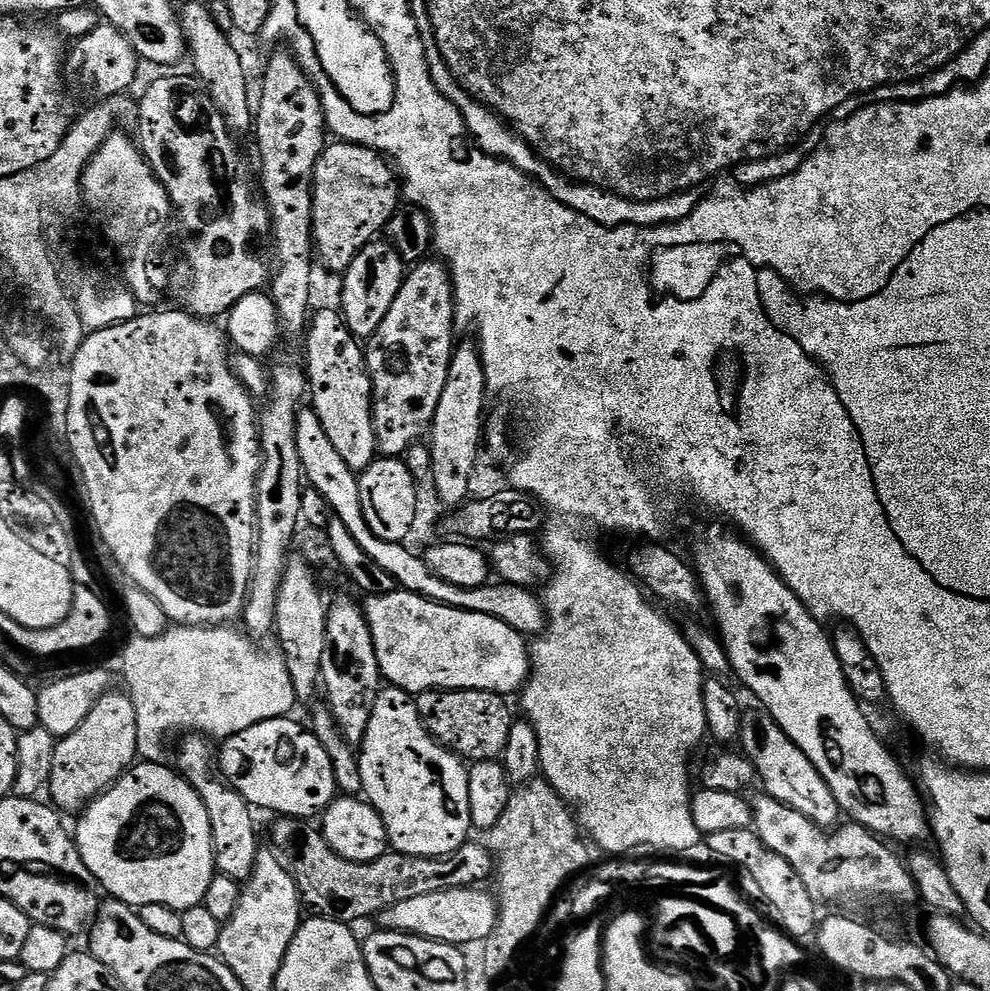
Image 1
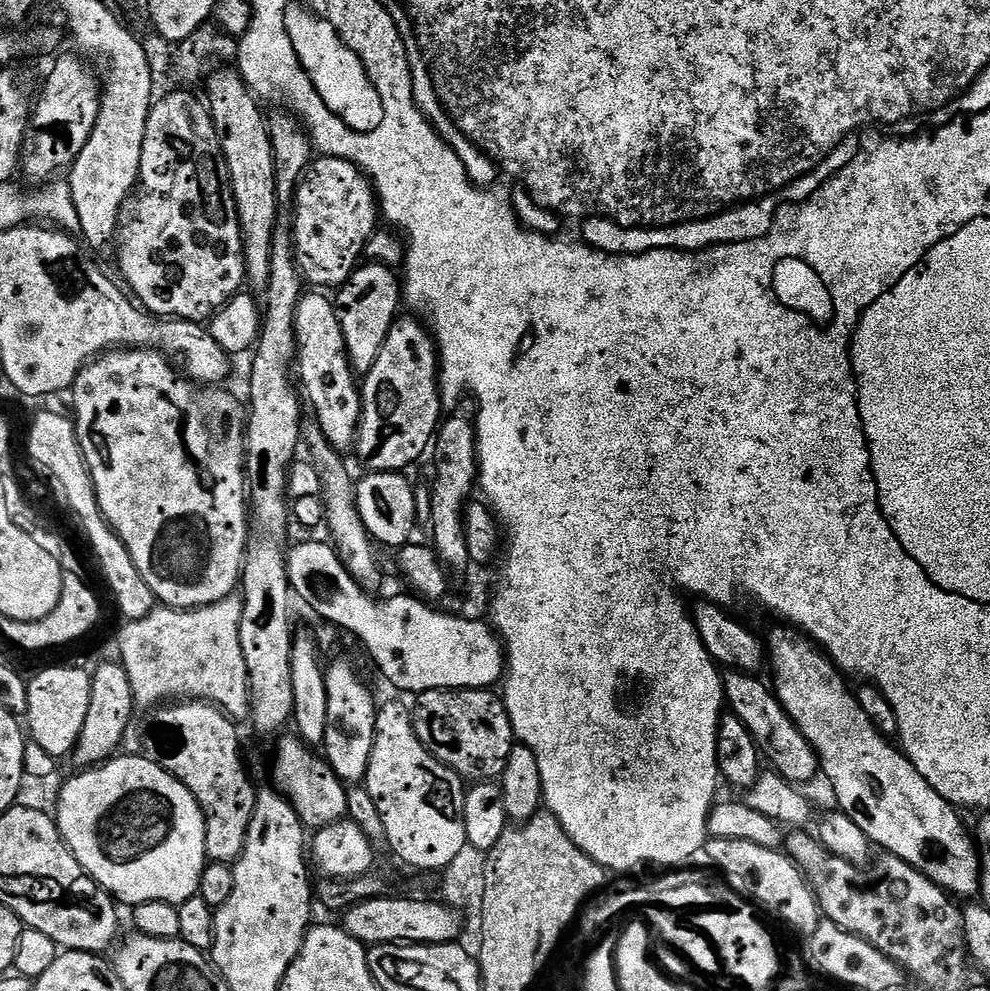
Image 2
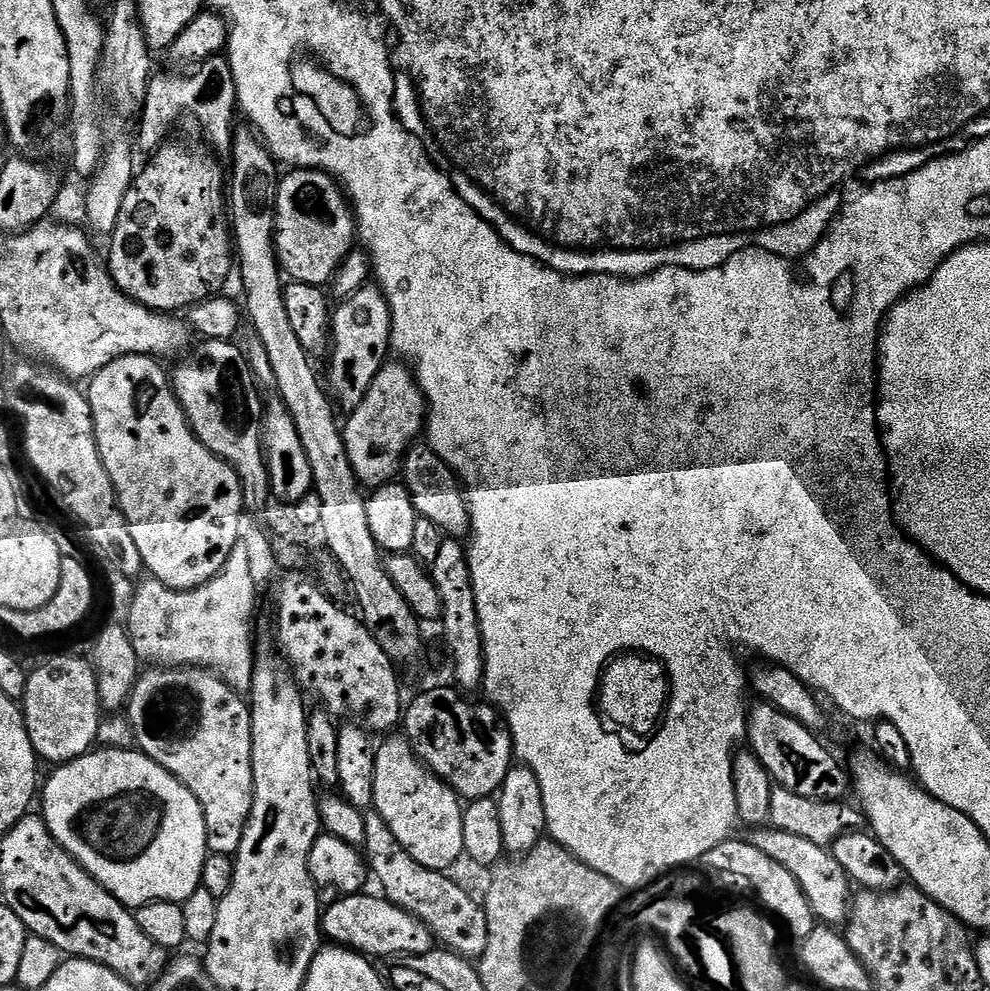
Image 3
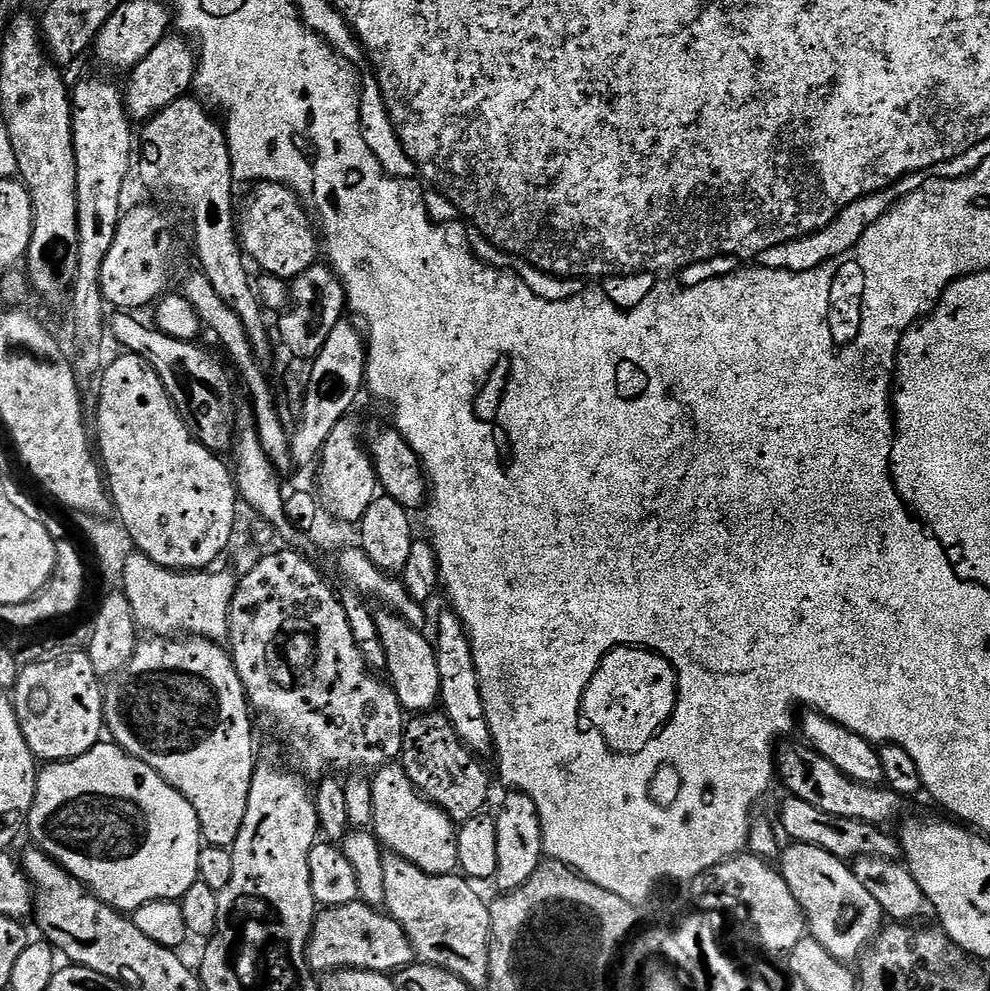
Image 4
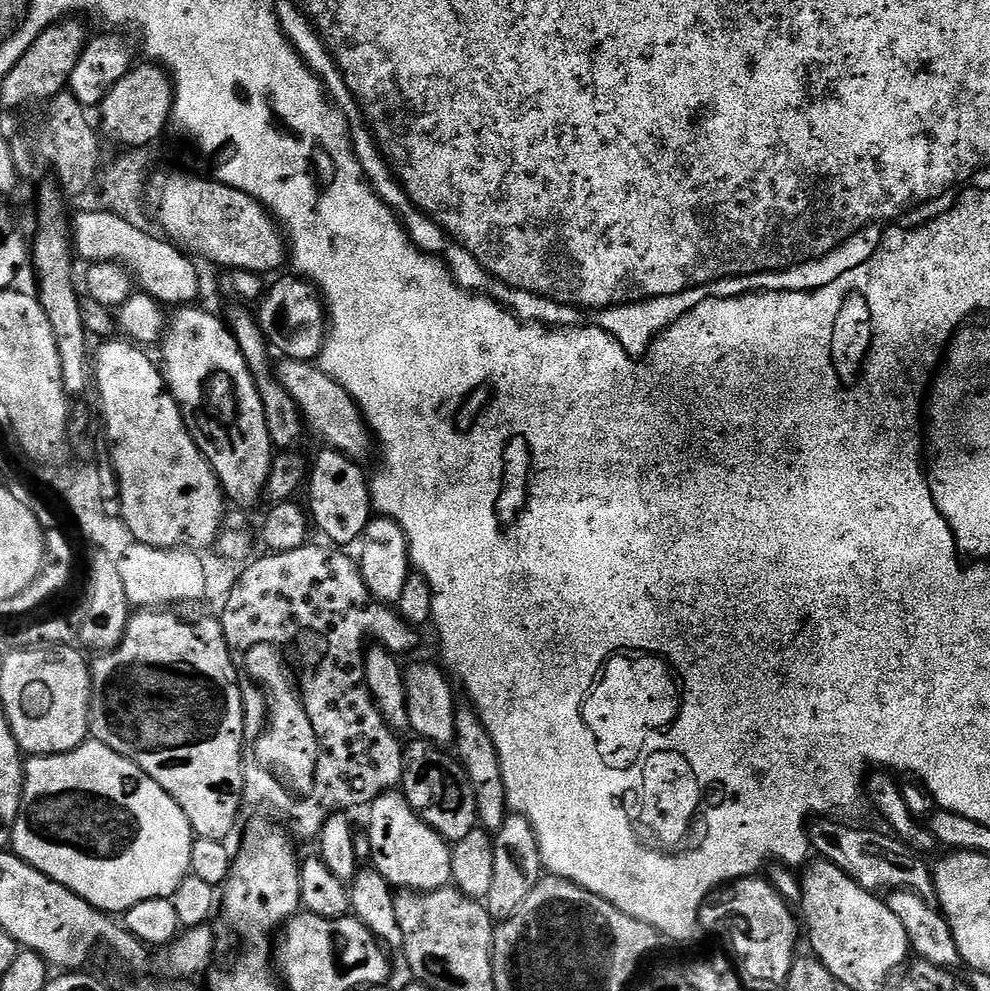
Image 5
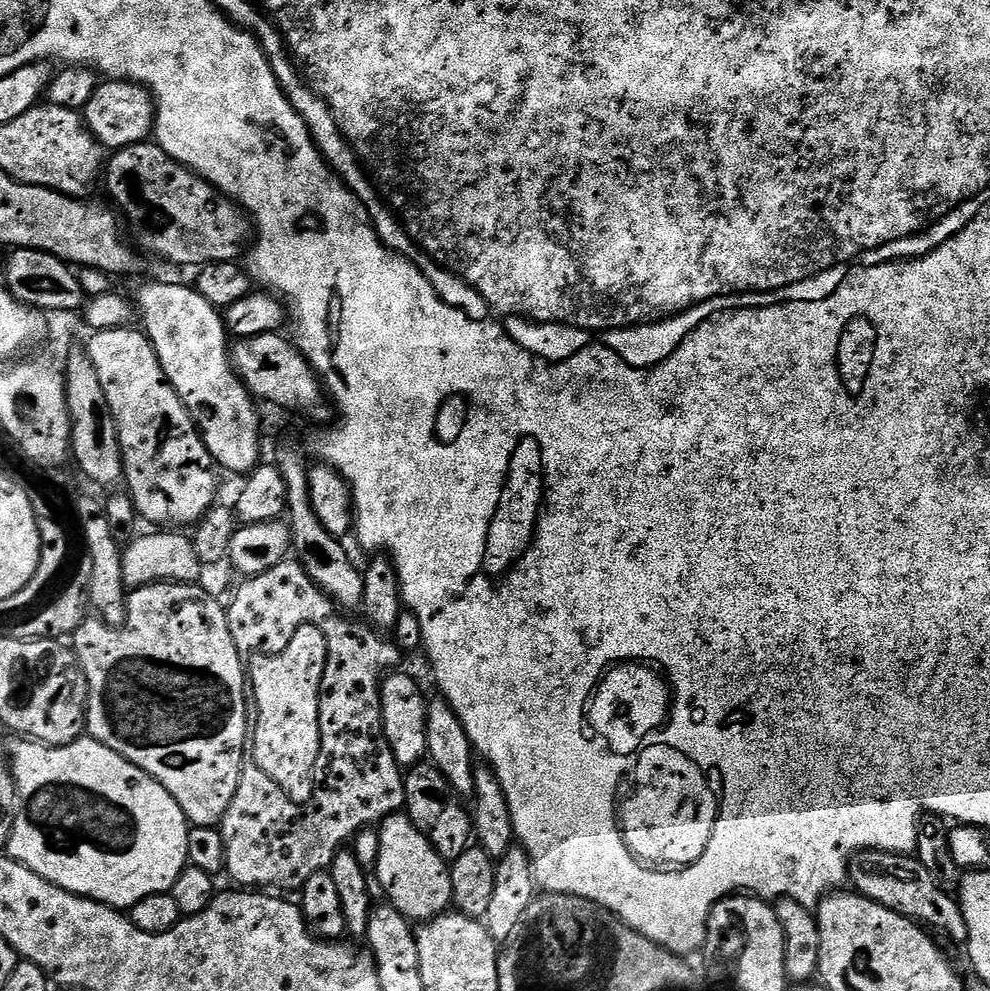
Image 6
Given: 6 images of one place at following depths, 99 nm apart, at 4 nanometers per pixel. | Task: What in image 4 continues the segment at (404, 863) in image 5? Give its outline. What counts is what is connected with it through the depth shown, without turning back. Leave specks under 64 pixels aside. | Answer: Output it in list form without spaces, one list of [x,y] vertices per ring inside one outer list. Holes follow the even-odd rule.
[[[399,763],[385,765],[371,777],[374,835],[387,851],[396,852],[422,870],[447,876],[458,868],[457,825],[412,785]]]

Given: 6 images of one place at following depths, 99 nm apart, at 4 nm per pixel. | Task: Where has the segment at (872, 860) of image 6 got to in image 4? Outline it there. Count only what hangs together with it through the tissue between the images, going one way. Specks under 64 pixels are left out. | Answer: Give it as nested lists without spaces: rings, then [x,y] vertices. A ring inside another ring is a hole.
[[[795,798],[788,801],[780,808],[780,824],[784,827],[783,835],[789,841],[797,844],[818,846],[830,854],[834,854],[845,862],[855,861],[861,856],[877,856],[886,860],[897,859],[901,855],[900,841],[890,831],[875,824],[867,824],[861,820],[838,818],[834,814],[826,814],[826,810],[818,810],[818,806],[810,806],[810,802],[802,802]]]

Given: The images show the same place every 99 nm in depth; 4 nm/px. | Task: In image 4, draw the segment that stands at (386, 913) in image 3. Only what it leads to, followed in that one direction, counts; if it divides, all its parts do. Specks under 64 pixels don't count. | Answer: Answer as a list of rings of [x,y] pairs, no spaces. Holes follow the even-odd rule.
[[[357,902],[337,908],[324,908],[316,913],[316,921],[312,924],[312,937],[308,940],[308,966],[313,973],[327,974],[357,968],[360,972],[395,974],[415,960],[416,952],[412,949],[410,938],[406,938],[402,926],[398,926],[398,922],[391,916],[370,907],[369,904]]]

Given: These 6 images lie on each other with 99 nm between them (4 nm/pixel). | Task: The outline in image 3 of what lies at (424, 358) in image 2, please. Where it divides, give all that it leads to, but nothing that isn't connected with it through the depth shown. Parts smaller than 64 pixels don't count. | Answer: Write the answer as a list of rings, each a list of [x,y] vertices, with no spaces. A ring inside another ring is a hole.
[[[404,362],[385,363],[378,370],[366,398],[342,424],[344,450],[357,481],[365,489],[383,488],[401,469],[404,453],[413,447],[416,435],[421,435],[426,420],[426,401],[416,383],[415,375]]]

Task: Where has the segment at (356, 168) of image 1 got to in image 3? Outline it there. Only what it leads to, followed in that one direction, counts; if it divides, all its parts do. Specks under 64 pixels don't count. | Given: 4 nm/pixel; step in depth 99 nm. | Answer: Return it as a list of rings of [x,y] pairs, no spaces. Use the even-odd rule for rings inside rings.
[[[298,168],[281,175],[276,185],[276,261],[289,281],[324,286],[358,240],[354,213],[335,180],[327,172]]]

